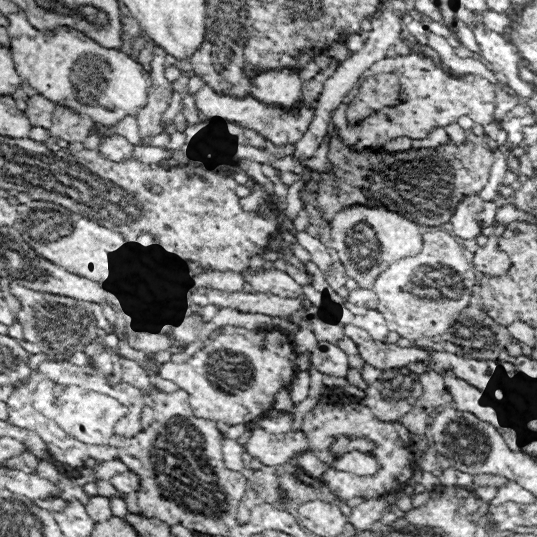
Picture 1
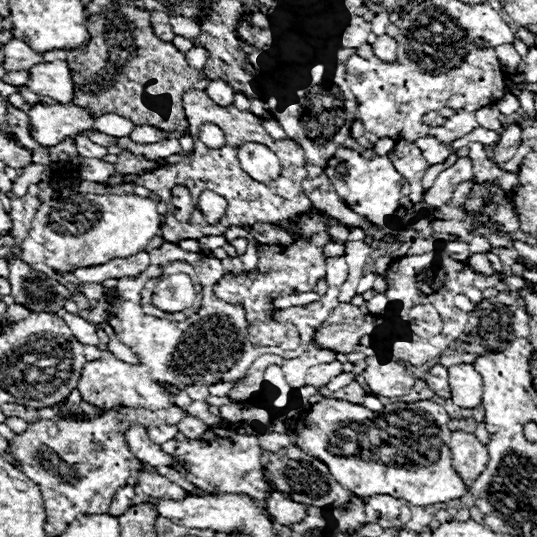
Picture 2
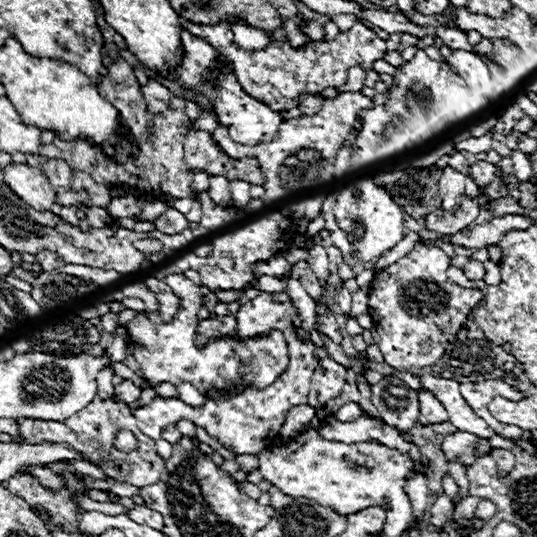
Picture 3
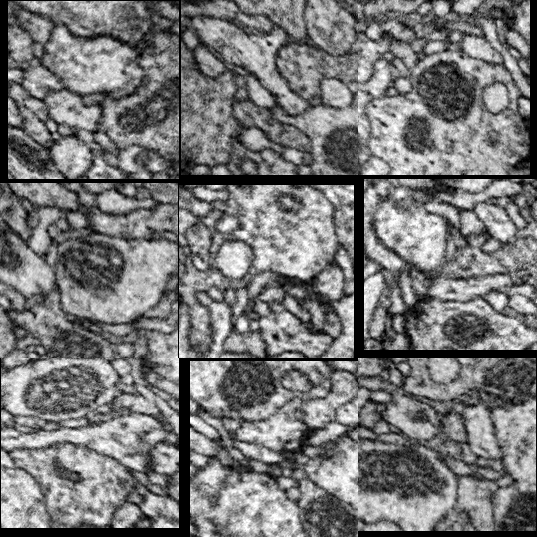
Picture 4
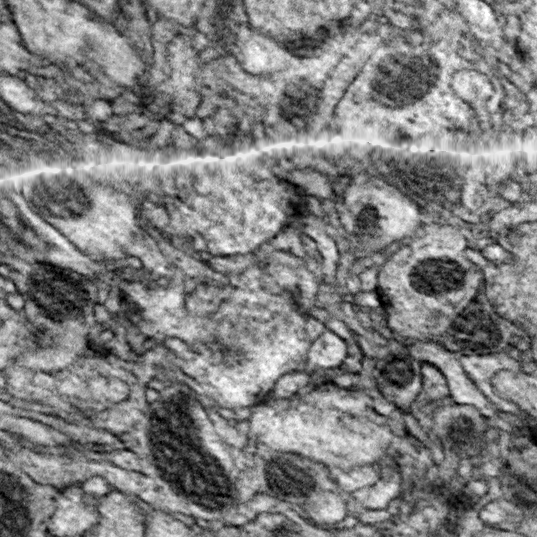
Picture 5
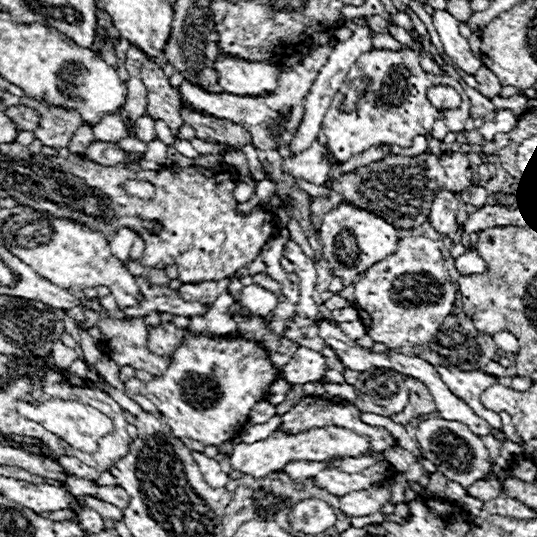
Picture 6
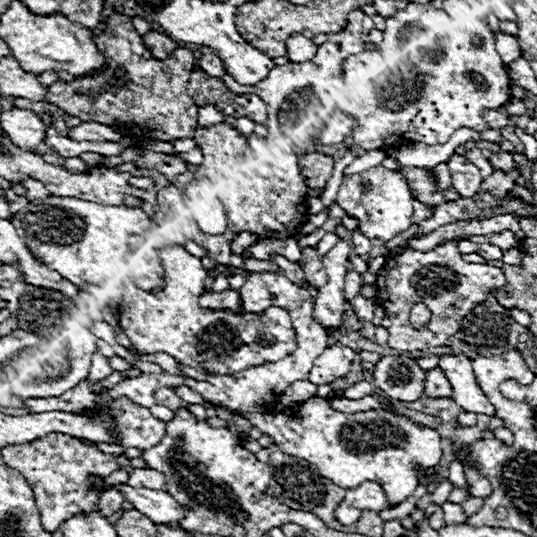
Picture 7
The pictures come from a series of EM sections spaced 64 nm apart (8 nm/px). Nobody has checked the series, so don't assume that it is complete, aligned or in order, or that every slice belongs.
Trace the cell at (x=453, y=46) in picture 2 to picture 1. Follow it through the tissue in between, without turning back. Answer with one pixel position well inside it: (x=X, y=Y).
(x=435, y=99)

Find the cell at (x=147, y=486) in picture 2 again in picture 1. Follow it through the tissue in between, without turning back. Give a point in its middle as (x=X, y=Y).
(x=126, y=483)

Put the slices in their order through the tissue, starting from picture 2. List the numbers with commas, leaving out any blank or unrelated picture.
2, 4, 7, 3, 5, 6, 1

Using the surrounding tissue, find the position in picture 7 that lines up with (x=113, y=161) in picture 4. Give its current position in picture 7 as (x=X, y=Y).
(x=70, y=132)

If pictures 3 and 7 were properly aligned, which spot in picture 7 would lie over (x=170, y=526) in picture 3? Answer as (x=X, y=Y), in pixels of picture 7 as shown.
(x=164, y=484)

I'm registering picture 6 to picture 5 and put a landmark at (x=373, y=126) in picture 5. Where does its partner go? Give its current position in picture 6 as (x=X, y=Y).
(x=359, y=137)

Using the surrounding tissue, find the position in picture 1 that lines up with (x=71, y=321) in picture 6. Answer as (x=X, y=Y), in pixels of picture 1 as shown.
(x=102, y=316)

